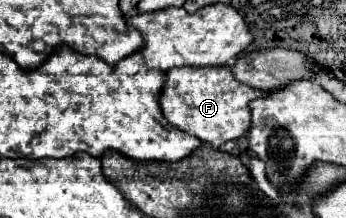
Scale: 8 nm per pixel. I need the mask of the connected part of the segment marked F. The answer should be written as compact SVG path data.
M180 67L166 71L166 83L160 93L160 105L164 119L210 143L214 149L218 149L224 141L242 137L250 127L250 107L248 101L264 97L264 91L258 91L250 85L238 83L228 67Z

